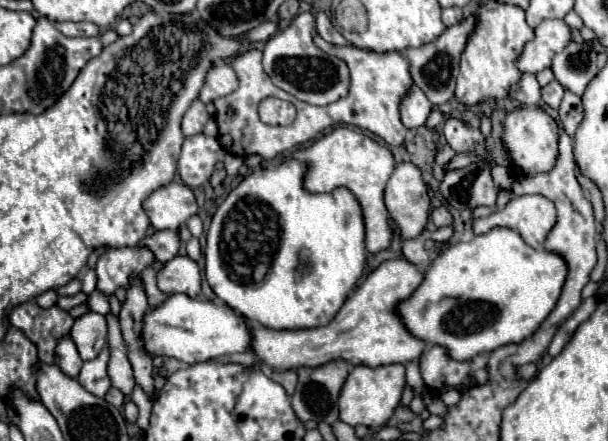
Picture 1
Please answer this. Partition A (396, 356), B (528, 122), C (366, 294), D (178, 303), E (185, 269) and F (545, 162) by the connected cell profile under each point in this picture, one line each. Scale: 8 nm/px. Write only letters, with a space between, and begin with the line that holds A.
A C
B F
D
E

